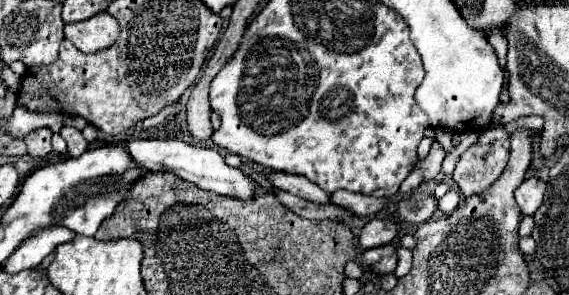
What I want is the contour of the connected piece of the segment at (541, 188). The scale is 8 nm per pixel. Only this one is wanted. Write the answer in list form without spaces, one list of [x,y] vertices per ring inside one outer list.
[[[530,177],[522,181],[522,185],[516,189],[516,203],[524,215],[534,215],[534,211],[540,207],[544,199],[544,191],[546,191],[546,183],[542,179]]]

